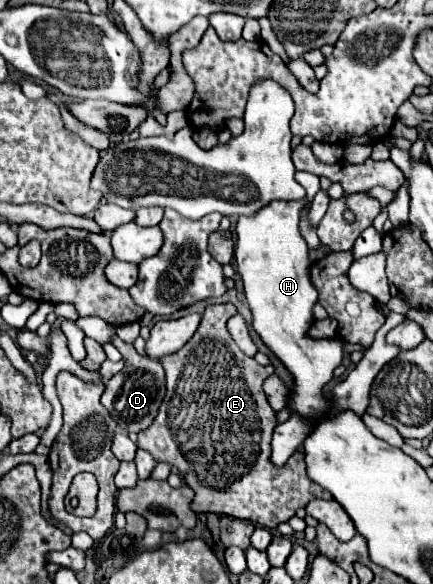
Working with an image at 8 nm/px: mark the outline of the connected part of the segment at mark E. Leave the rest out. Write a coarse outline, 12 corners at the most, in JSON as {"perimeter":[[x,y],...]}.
{"perimeter":[[206,307],[136,445],[196,513],[276,529],[332,493],[270,463],[262,367]]}

